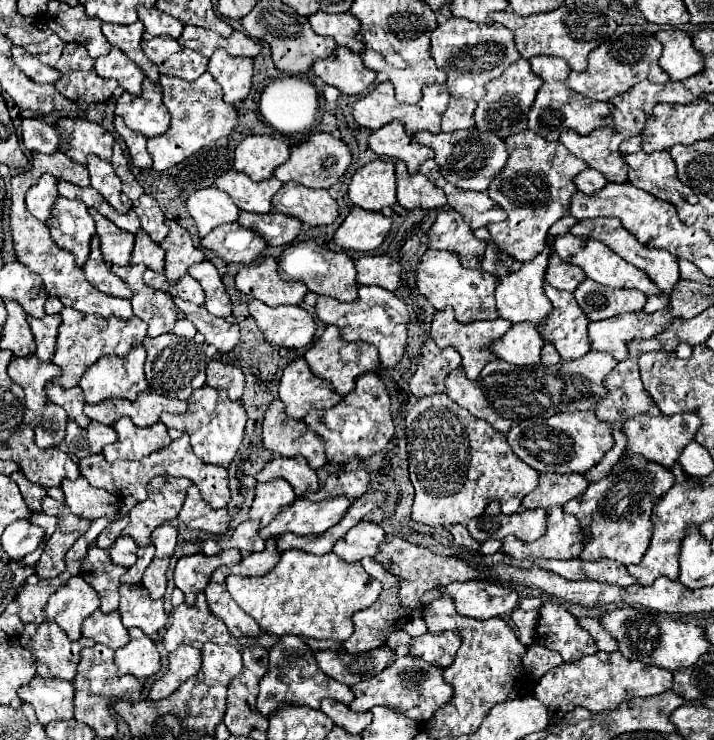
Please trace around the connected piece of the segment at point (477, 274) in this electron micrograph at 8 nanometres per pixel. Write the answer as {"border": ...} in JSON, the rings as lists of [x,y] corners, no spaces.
{"border":[[[428,250],[420,258],[416,278],[418,278],[420,292],[434,304],[434,308],[436,310],[452,308],[456,312],[456,320],[462,322],[462,324],[498,318],[496,300],[494,300],[494,288],[498,284],[498,274],[492,274],[492,272],[486,272],[486,270],[464,268],[460,264],[458,256],[454,256],[454,252]]]}

